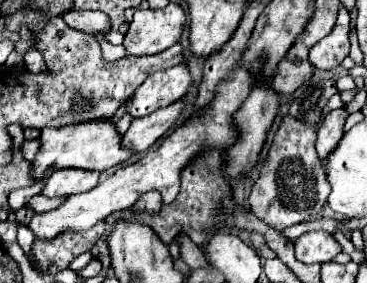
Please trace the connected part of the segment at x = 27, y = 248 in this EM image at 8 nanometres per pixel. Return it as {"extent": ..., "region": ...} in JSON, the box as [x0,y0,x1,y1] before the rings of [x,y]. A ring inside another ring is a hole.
{"extent":[17,223,33,253],"region":[[[19,223],[19,235],[17,235],[17,241],[19,245],[23,247],[25,253],[31,253],[31,245],[33,245],[33,233],[29,231],[29,228],[24,223]]]}

